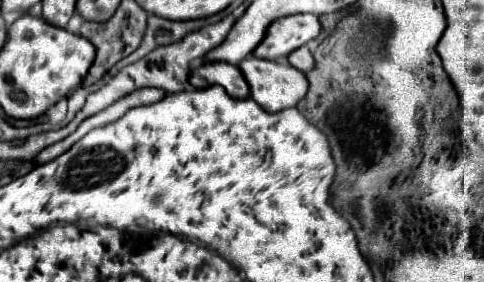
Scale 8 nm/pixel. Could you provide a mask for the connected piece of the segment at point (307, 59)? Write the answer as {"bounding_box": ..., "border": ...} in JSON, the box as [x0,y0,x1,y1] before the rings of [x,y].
{"bounding_box":[287,45,315,71],"border":[[[303,45],[303,47],[299,47],[299,49],[295,49],[293,53],[289,53],[289,57],[287,57],[287,61],[295,67],[295,69],[299,69],[299,71],[309,71],[309,69],[313,69],[313,65],[315,65],[315,61],[313,61],[313,55],[311,55],[311,51]]]}

